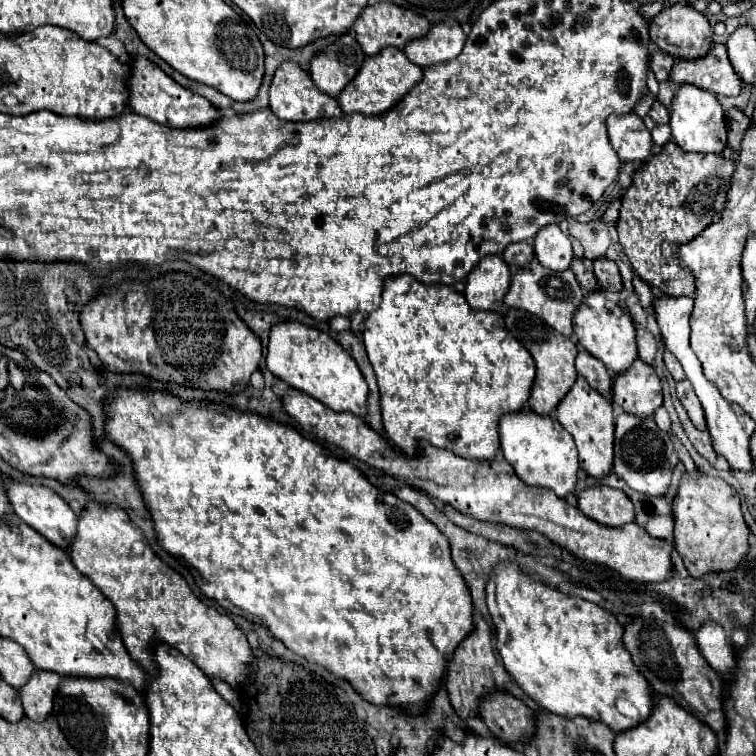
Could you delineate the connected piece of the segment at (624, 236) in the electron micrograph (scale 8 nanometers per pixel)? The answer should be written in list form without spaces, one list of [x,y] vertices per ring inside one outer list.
[[[668,141],[658,155],[636,169],[632,185],[622,195],[616,231],[632,269],[664,295],[694,295],[696,279],[680,263],[676,251],[724,211],[734,169],[734,161],[724,153],[682,153],[674,141]]]

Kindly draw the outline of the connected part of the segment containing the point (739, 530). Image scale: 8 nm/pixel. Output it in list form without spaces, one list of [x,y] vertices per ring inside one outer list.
[[[698,471],[696,477],[682,473],[678,493],[672,501],[674,513],[674,545],[684,559],[692,577],[702,577],[708,571],[734,569],[748,551],[748,525],[740,511],[740,495],[718,477],[708,477]]]

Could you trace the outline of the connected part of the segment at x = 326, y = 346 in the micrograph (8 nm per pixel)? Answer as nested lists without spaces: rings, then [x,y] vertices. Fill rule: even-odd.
[[[282,321],[272,325],[266,365],[272,375],[286,381],[292,389],[304,391],[332,411],[350,411],[360,417],[366,415],[368,385],[364,375],[354,357],[328,333],[300,321]]]

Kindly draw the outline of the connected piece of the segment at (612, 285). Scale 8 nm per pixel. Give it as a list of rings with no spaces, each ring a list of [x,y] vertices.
[[[600,259],[594,263],[594,275],[598,279],[598,287],[606,289],[606,291],[620,291],[622,289],[622,281],[620,281],[620,273],[614,261],[610,259]]]

